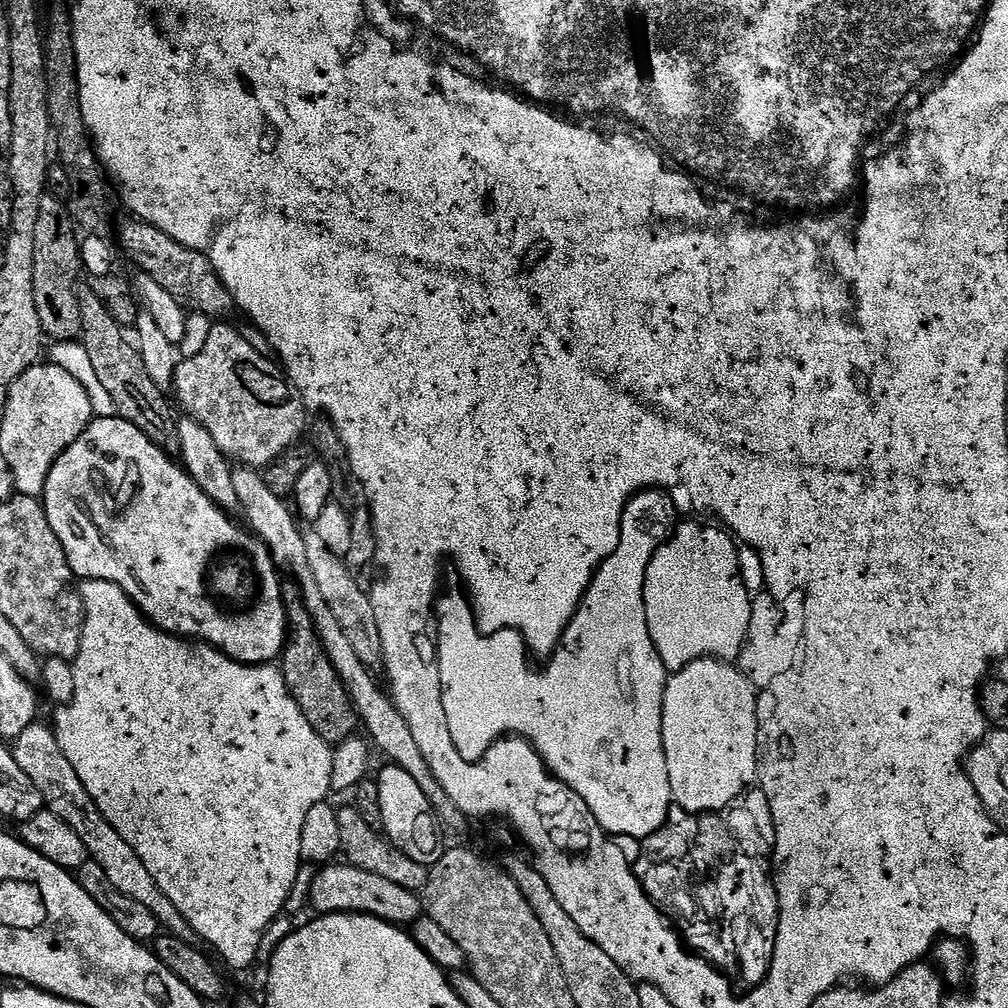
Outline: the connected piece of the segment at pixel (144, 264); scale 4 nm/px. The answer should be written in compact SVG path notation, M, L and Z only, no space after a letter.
M128 218L128 221L118 228L118 244L124 247L125 252L137 264L140 272L150 274L154 282L158 282L179 304L185 309L201 312L204 316L216 316L212 318L224 318L228 311L233 311L234 301L230 290L222 282L222 278L214 270L203 252L196 252L193 248L182 246L182 242L174 242L170 234L158 230L154 225L144 220Z

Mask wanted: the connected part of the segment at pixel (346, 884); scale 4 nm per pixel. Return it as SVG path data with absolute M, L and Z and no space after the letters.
M333 862L321 867L315 873L308 898L311 907L316 907L320 914L351 912L361 916L376 916L379 920L397 926L411 926L422 915L422 900L417 893L347 862Z

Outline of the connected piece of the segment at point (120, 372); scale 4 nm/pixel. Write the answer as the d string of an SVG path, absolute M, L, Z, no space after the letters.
M84 286L78 294L83 326L80 344L84 346L84 356L91 360L99 381L113 397L118 416L138 426L138 430L142 430L142 434L146 434L146 438L150 438L150 442L154 442L163 452L179 453L178 416L168 406L165 391L147 373L139 349L126 339L123 325L110 314L96 291L90 286Z

